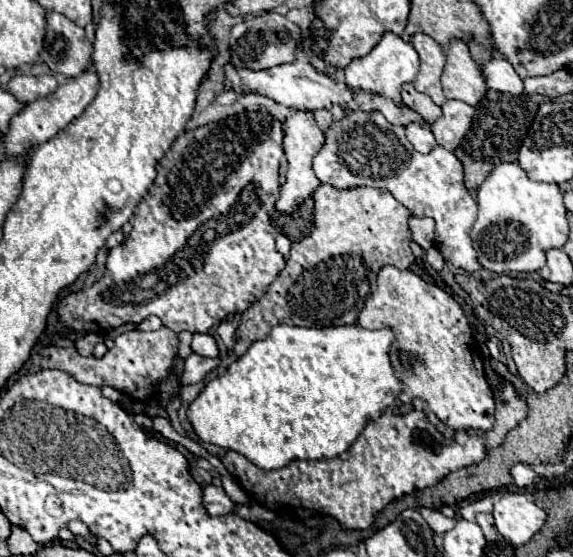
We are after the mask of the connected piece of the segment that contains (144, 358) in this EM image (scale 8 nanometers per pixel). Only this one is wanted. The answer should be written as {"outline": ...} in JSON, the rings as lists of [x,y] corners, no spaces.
{"outline":[[[162,327],[158,331],[134,329],[134,331],[128,331],[128,333],[122,333],[120,337],[116,337],[116,345],[112,349],[108,349],[108,353],[102,359],[80,357],[76,353],[76,349],[46,347],[42,351],[40,365],[44,369],[66,371],[68,375],[72,375],[74,379],[78,379],[80,383],[86,383],[86,385],[94,385],[94,387],[110,385],[136,401],[144,401],[156,393],[158,381],[168,375],[172,357],[176,355],[176,351],[178,351],[178,337],[168,327]]]}

